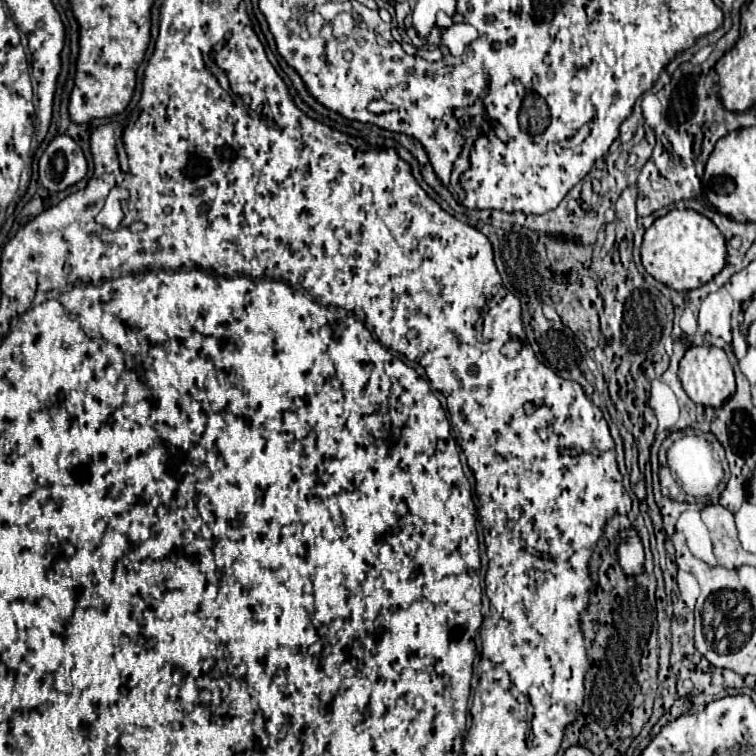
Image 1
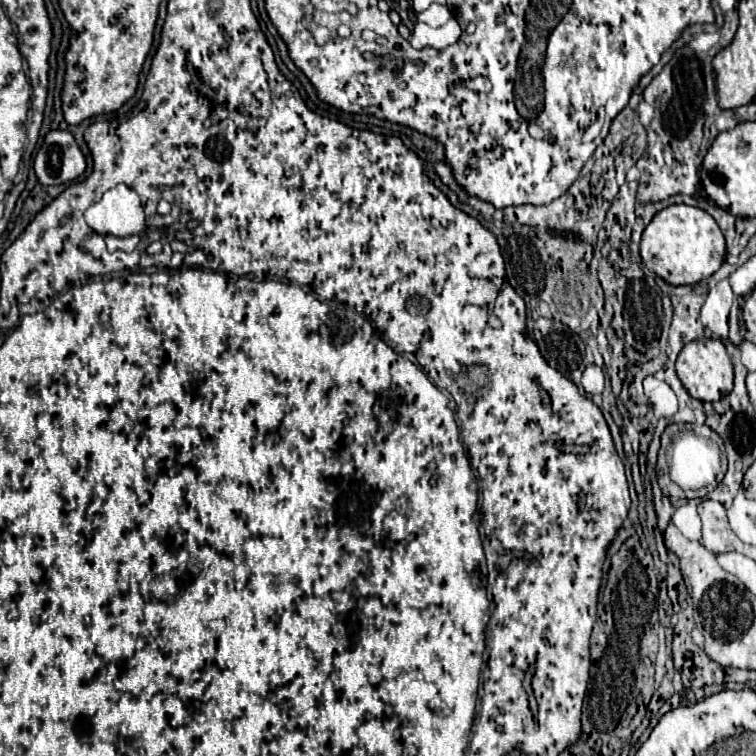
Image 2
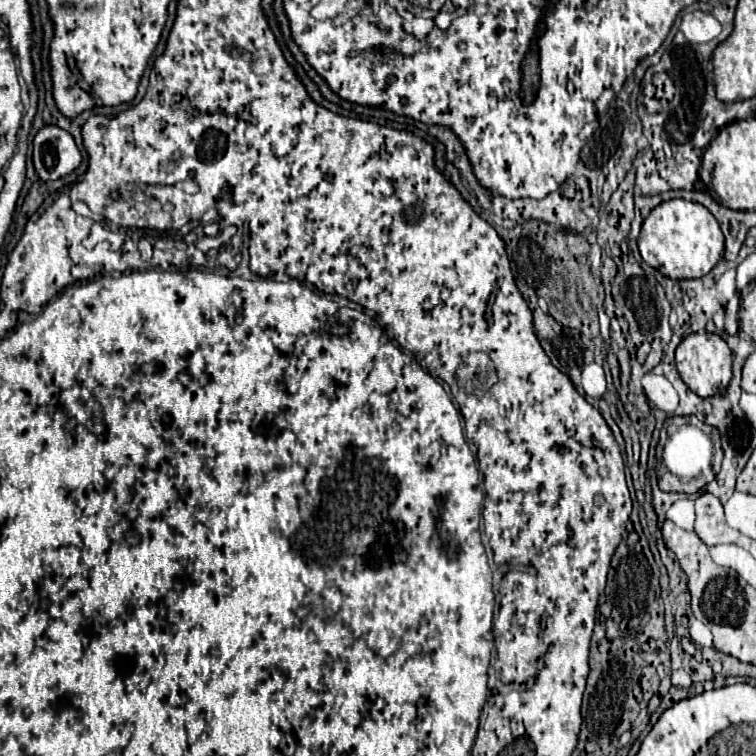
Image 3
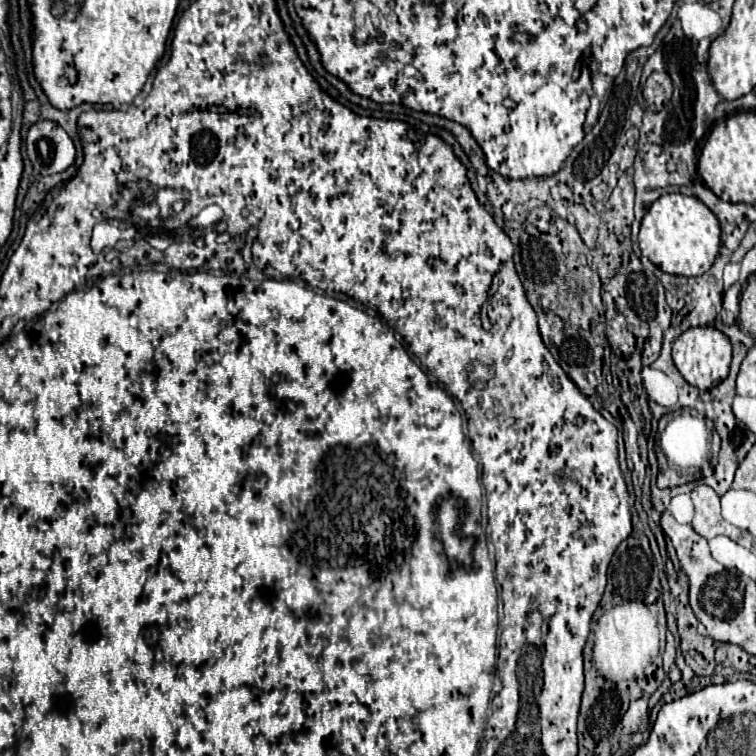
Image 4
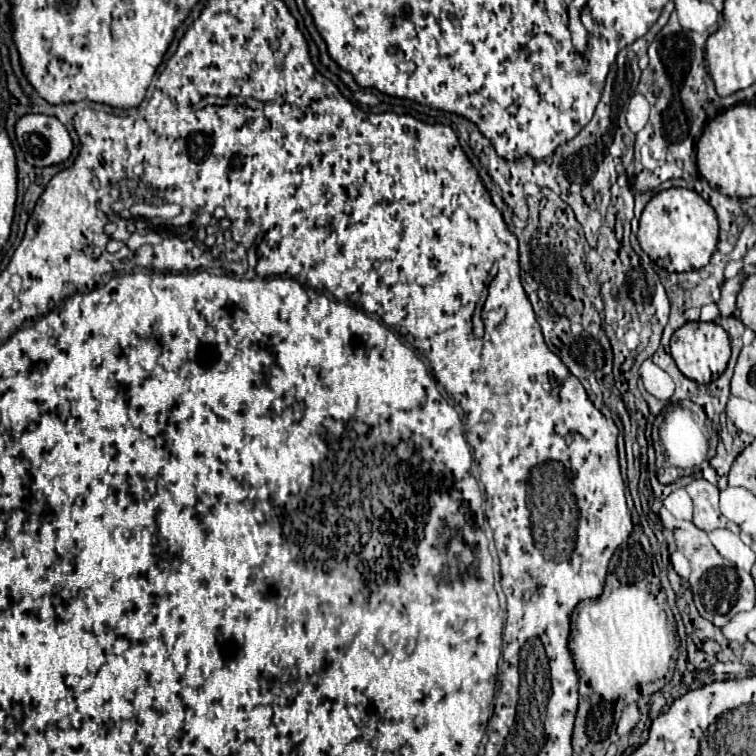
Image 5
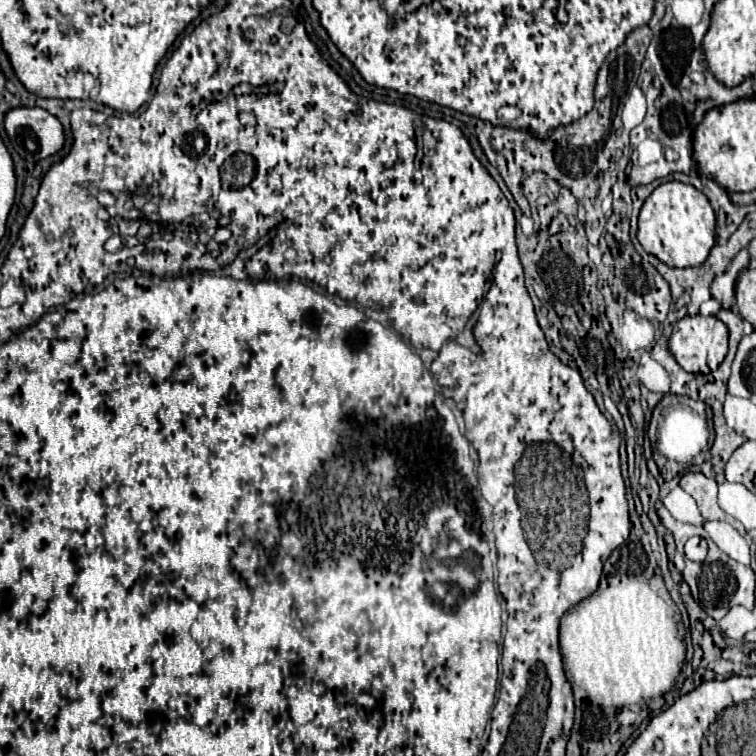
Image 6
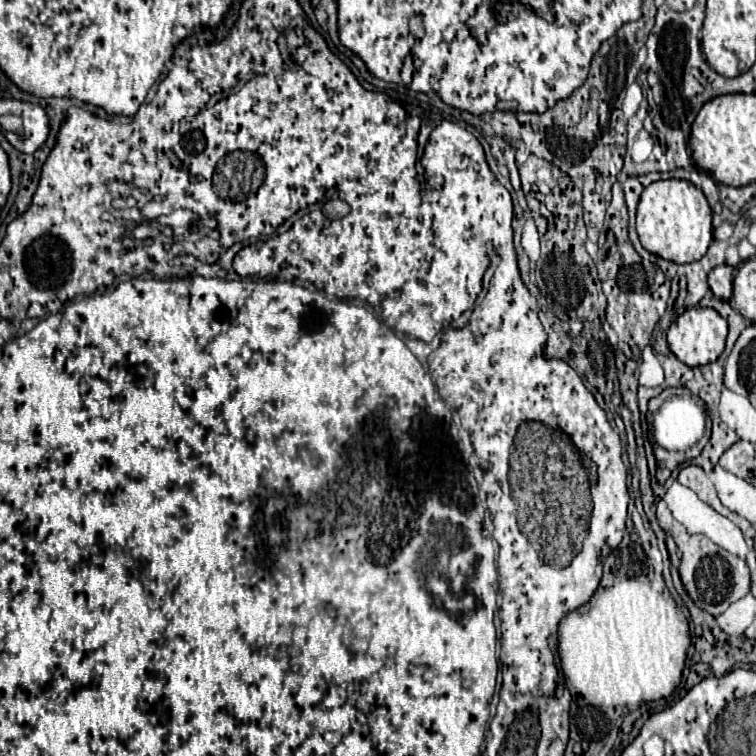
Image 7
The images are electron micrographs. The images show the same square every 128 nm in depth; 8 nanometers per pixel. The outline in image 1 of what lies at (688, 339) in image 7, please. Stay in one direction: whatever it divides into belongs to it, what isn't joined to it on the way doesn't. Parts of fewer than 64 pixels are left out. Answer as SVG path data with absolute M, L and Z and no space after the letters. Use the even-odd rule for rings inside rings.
M706 344L704 346L690 346L684 354L684 358L680 360L678 376L680 376L684 392L696 404L702 404L702 406L720 408L720 404L724 404L724 400L728 396L732 396L732 392L736 390L732 364L730 364L726 352L722 348L716 348L716 346L706 346Z

